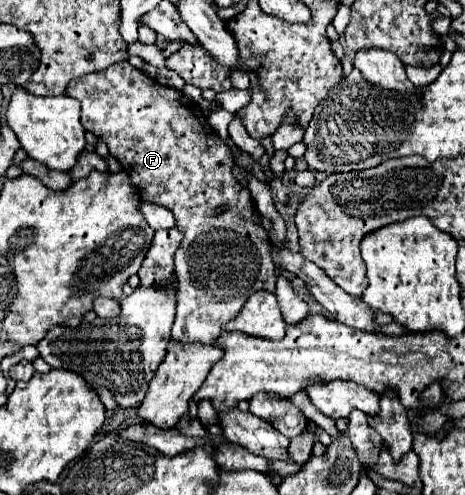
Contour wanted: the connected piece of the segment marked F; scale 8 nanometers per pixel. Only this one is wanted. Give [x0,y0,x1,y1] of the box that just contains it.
[66,61,276,343]

